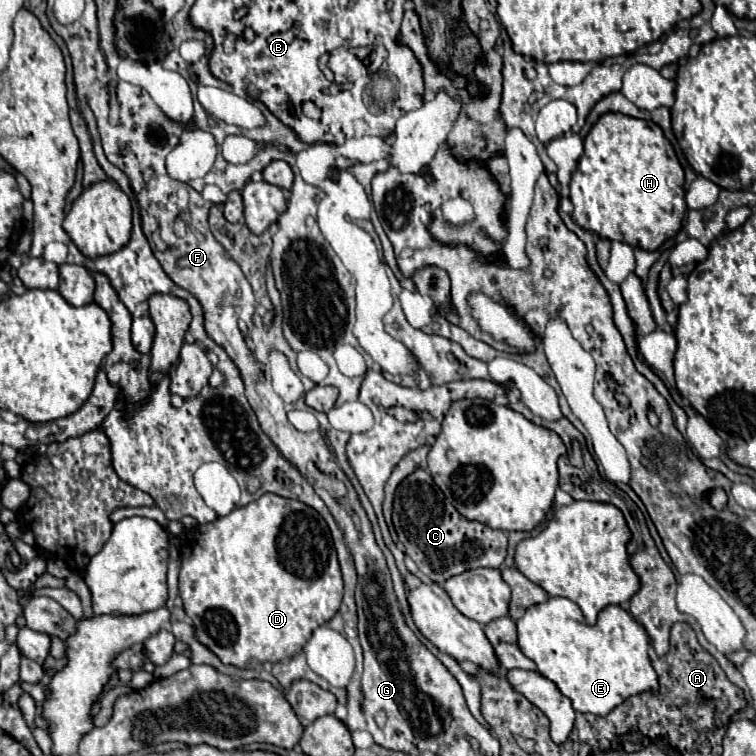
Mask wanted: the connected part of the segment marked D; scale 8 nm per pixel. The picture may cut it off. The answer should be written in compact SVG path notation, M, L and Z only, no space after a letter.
M265 493L257 501L189 533L181 549L179 595L203 645L223 663L259 669L265 661L277 663L297 655L309 635L337 613L343 597L343 579L325 519L301 501Z

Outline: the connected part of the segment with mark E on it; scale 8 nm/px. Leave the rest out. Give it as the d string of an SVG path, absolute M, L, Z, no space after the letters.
M549 597L545 603L529 607L525 615L517 621L517 629L519 629L519 641L517 641L519 649L529 659L535 661L537 671L541 675L551 679L561 689L561 693L573 701L575 711L579 713L593 713L593 715L605 717L611 709L621 705L627 697L641 695L641 693L657 693L659 689L657 673L649 659L651 637L647 635L645 627L639 621L635 621L619 605L605 607L599 613L597 623L589 627L587 623L583 623L583 613L573 601L565 597Z

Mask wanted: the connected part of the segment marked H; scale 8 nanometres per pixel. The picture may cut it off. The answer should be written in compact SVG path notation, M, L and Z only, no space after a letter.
M607 113L591 127L585 137L585 151L571 179L571 203L575 207L573 221L599 237L629 243L645 251L659 249L667 239L675 237L685 219L685 177L683 167L673 151L673 145L665 139L659 125L645 119L635 119L623 113Z

